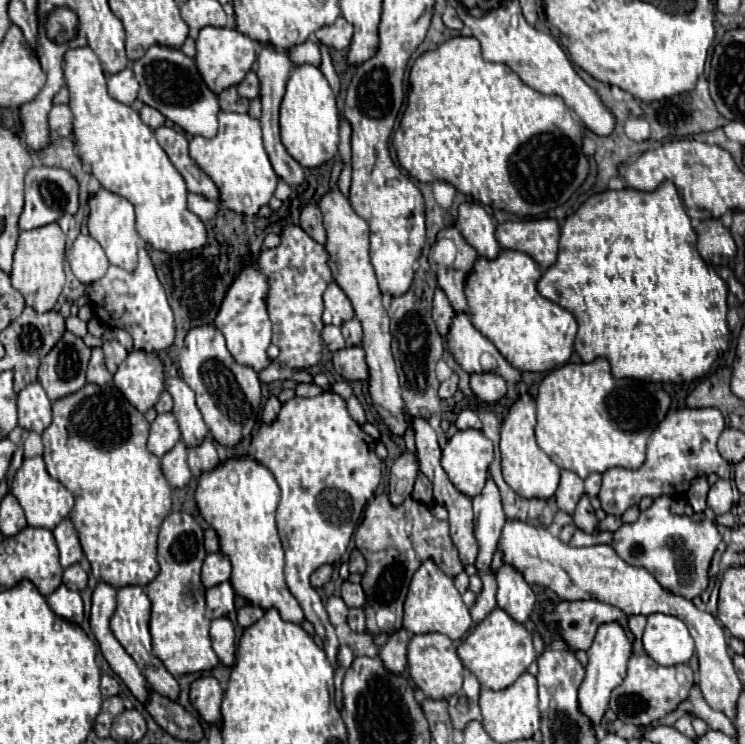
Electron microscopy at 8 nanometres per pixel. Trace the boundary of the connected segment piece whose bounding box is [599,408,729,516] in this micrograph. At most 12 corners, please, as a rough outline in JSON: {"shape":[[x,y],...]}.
{"shape":[[717,408],[669,412],[639,470],[603,474],[601,508],[683,496],[705,472],[729,478]]}

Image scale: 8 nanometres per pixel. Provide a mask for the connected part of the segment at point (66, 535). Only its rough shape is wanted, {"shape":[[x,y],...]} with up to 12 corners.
{"shape":[[69,518],[53,530],[61,566],[83,558],[83,550]]}

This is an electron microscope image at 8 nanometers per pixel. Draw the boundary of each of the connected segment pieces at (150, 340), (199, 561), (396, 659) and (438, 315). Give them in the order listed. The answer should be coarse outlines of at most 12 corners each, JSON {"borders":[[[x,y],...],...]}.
{"borders":[[[145,248],[129,274],[91,284],[95,316],[131,334],[135,350],[175,338],[173,312]],[[161,524],[153,654],[173,676],[219,664],[205,616],[203,530]],[[393,632],[379,658],[391,672],[403,674],[409,634]],[[441,290],[435,292],[433,320],[443,338],[449,334],[453,312]]]}

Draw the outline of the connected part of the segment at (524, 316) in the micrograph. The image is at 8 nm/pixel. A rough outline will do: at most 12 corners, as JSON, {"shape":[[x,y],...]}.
{"shape":[[503,250],[465,284],[473,326],[521,372],[571,358],[575,316]]}

